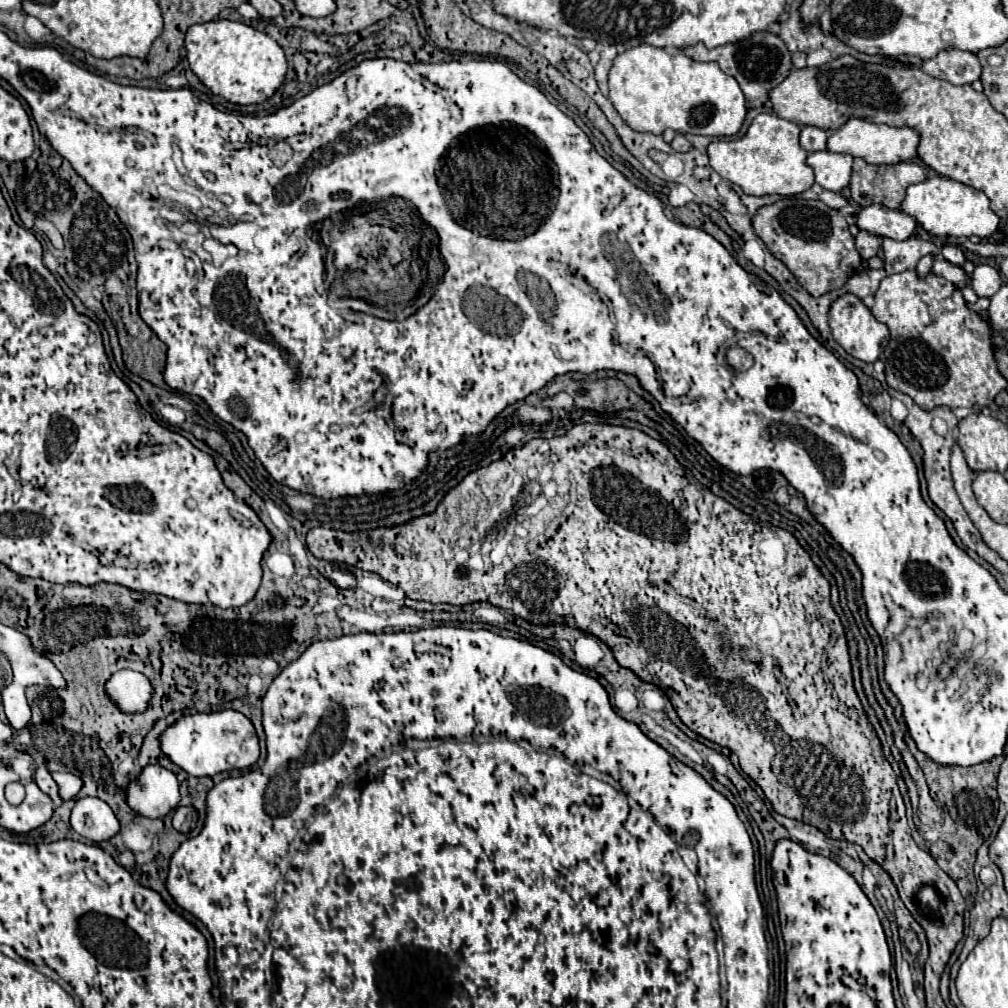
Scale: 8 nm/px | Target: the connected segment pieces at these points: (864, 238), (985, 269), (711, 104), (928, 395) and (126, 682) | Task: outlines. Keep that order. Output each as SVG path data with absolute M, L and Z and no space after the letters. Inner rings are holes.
M859 231L859 235L855 237L855 243L857 243L857 251L863 259L871 259L879 253L879 247L881 247L881 239L867 233L867 231Z
M979 265L975 267L971 287L975 289L977 297L991 297L1001 287L1001 275L991 265Z
M651 45L627 49L613 59L613 67L609 71L609 101L633 131L653 135L663 135L665 129L673 129L677 133L691 135L733 137L739 133L747 115L743 91L731 75L719 69L717 63L697 63L681 51L669 51Z
M915 271L885 277L875 293L875 305L871 313L891 331L891 339L885 349L887 385L909 395L921 409L931 411L941 405L949 409L987 407L993 403L995 395L1007 387L1007 381L1001 377L995 365L987 321L983 321L975 311L967 309L961 291L943 277L929 273L925 279L919 279Z
M121 669L107 681L107 693L123 713L139 713L147 709L153 687L143 673Z

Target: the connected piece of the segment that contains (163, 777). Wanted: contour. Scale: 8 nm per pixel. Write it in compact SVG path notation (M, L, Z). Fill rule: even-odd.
M147 765L139 777L129 783L125 801L137 815L161 819L181 801L177 777L159 765Z

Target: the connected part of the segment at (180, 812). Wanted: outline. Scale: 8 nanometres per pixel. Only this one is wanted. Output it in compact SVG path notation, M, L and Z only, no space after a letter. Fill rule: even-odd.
M177 807L175 810L172 825L181 833L189 833L197 823L197 811L193 807Z

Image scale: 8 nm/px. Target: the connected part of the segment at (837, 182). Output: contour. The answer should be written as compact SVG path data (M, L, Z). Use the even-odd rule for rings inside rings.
M817 151L807 155L807 165L815 173L815 183L829 191L841 191L849 185L853 157L845 153Z

